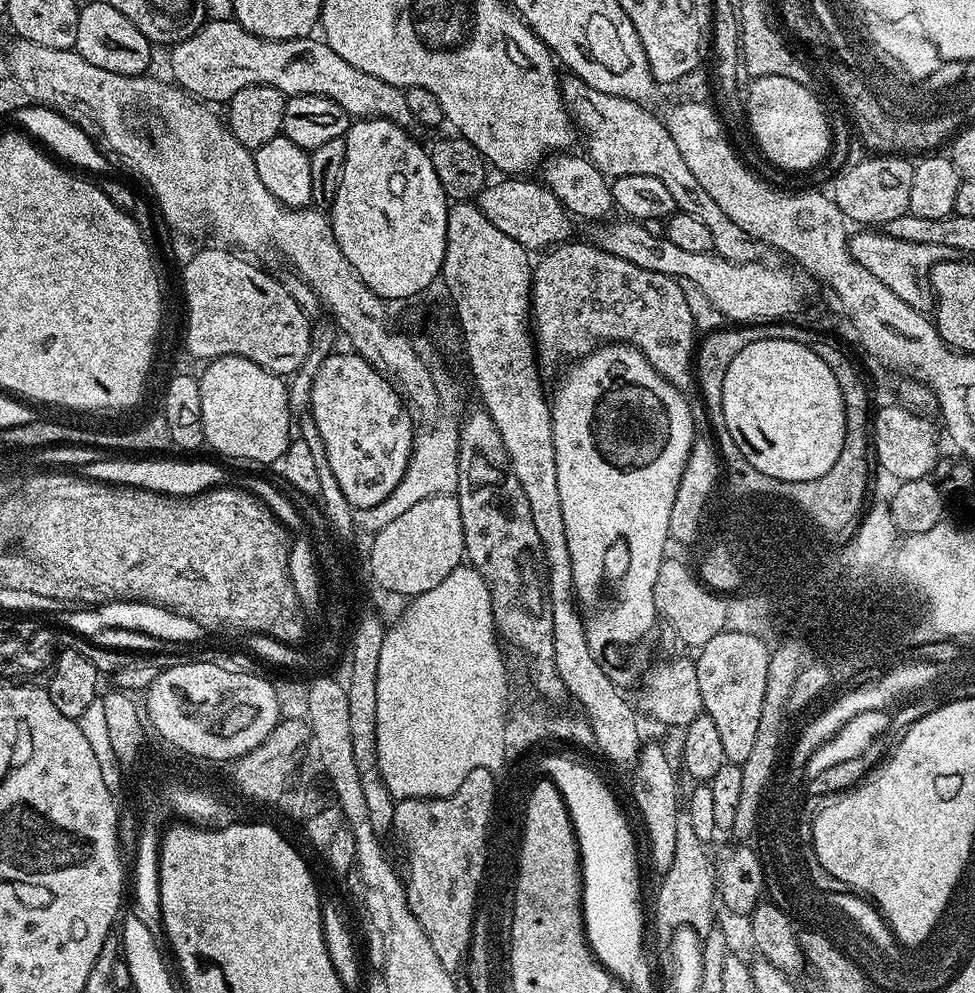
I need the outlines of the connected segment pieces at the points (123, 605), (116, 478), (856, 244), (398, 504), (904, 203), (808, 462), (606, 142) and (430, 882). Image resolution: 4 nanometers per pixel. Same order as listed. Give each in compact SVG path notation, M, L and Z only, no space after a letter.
M116 600L102 604L82 606L63 611L60 618L69 631L80 637L96 638L103 630L120 630L144 634L156 640L172 644L192 644L207 637L207 633L195 620L159 604L140 602L134 600Z
M121 456L116 460L103 458L78 468L79 474L90 479L87 481L105 483L116 486L146 489L166 496L192 496L221 487L227 480L225 472L216 464L196 458L180 458L184 460L164 460L168 458L127 458Z
M856 230L851 233L848 249L858 262L858 266L866 266L882 286L887 286L906 302L906 306L919 309L920 300L929 299L928 275L938 262L949 259L950 253L942 246L925 246L922 242L902 242L902 238L894 238L883 230Z
M444 420L437 428L429 432L415 433L412 441L412 456L406 466L406 474L402 474L402 480L398 486L378 506L359 509L355 513L357 529L375 534L382 530L387 523L394 518L401 517L410 506L417 505L422 499L433 498L434 495L446 495L455 493L460 481L460 424L457 421Z
M872 154L868 158L849 163L835 173L830 181L830 195L836 209L856 226L883 226L908 212L914 164L900 154Z
M759 340L741 350L730 362L722 382L722 414L726 414L726 427L741 454L755 469L772 478L786 482L822 478L838 462L838 454L842 454L846 414L838 378L834 378L830 366L814 350L797 340Z
M571 74L565 75L561 79L560 93L564 95L564 105L568 107L568 112L572 115L573 124L582 133L583 139L584 136L588 139L588 149L586 149L588 159L598 166L600 172L609 178L626 174L642 174L650 178L658 178L658 182L666 182L666 190L670 190L677 209L686 214L694 214L694 218L698 218L708 227L710 234L714 237L716 255L739 264L750 264L765 259L765 245L752 240L750 234L746 234L746 230L734 226L734 222L730 222L730 218L726 218L726 214L722 214L718 202L714 198L710 198L710 194L706 194L706 190L702 190L698 178L694 178L690 166L686 166L682 154L678 154L678 146L674 146L674 138L670 138L670 130L666 130L663 119L659 115L655 116L648 106L639 100L618 98L614 94L602 94L602 90L594 90L594 86L586 86L586 82L582 82Z
M479 768L478 770L470 770L470 774L466 774L466 779L462 781L462 786L458 786L458 790L454 790L454 794L449 796L434 796L431 800L426 798L410 798L409 800L396 800L393 816L393 829L395 835L400 835L400 840L404 843L404 848L408 851L408 880L406 876L406 895L408 905L414 914L414 918L418 918L418 922L422 926L422 930L426 930L426 938L430 938L430 946L434 946L434 954L438 954L438 962L442 962L442 966L446 966L446 970L450 973L459 973L458 970L467 961L469 948L472 944L472 936L468 933L469 917L471 915L473 892L476 888L477 877L480 876L482 868L481 861L484 861L484 825L488 818L488 808L492 798L492 780L489 779L490 768Z

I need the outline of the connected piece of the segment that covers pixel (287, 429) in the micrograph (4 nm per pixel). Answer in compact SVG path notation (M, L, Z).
M220 356L207 361L203 368L204 373L199 373L198 379L202 390L202 426L207 447L236 460L275 465L287 450L294 432L294 416L288 410L287 383L279 375L266 371L244 356Z

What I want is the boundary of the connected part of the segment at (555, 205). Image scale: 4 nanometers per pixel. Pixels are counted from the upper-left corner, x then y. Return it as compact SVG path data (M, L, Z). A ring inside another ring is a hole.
M500 178L500 181L489 183L481 190L478 206L502 234L514 238L524 248L548 250L559 246L569 239L572 232L573 217L564 209L562 202L543 183L535 184L532 178Z

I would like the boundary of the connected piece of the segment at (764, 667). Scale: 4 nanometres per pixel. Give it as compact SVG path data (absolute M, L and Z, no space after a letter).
M748 633L717 634L702 645L694 656L704 712L714 718L718 726L722 750L726 750L729 764L746 764L758 734L758 718L762 718L762 698L766 698L766 678L772 658L764 639L763 635Z

